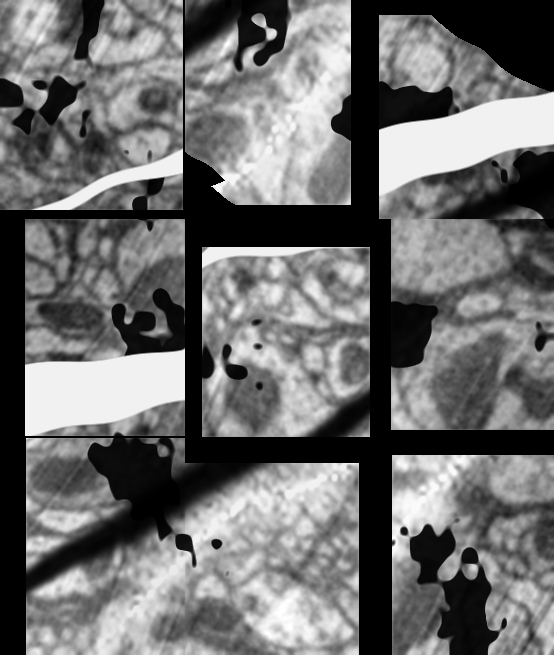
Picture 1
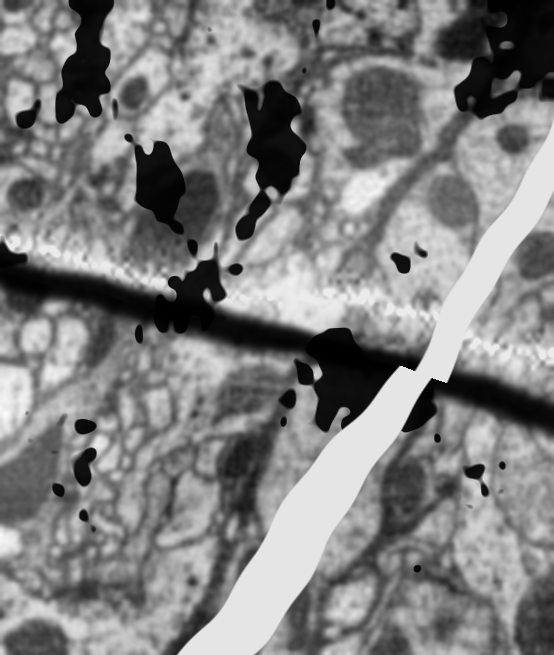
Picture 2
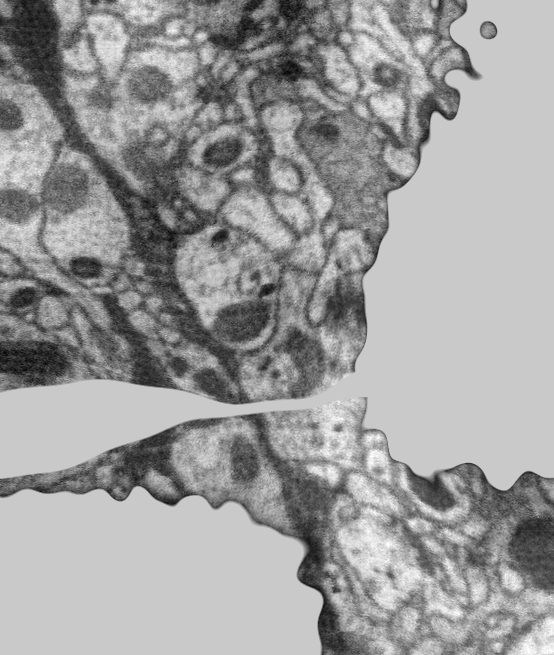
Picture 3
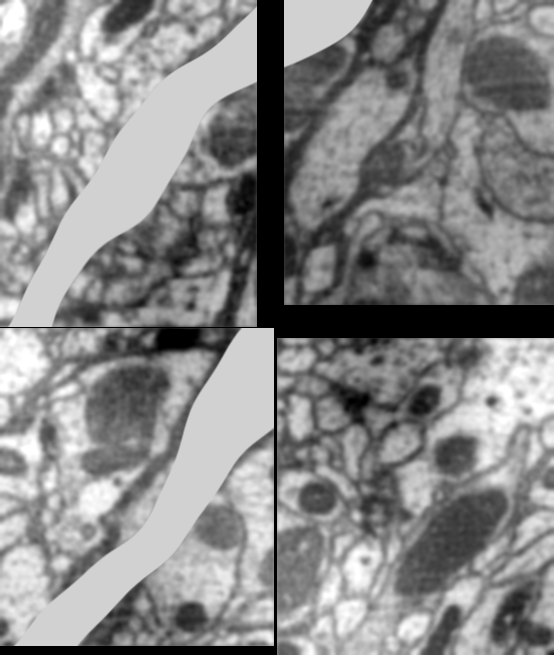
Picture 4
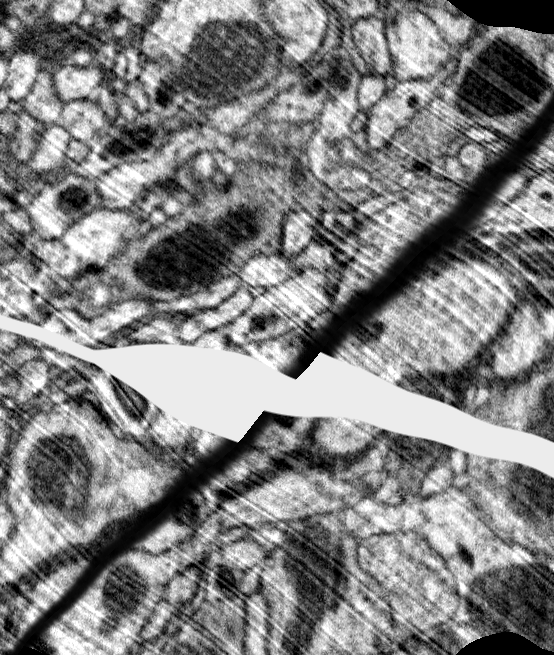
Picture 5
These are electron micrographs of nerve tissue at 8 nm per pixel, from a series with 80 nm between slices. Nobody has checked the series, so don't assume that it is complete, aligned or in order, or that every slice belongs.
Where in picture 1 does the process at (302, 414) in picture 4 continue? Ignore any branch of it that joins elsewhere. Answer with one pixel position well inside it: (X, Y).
(33, 238)

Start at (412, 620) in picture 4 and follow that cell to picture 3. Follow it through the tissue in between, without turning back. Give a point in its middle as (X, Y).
(349, 250)

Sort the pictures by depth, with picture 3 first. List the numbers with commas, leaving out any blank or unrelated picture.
3, 1, 5, 2, 4

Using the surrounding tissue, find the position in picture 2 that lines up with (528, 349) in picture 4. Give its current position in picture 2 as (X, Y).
(237, 26)

